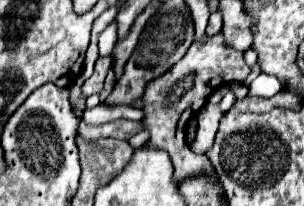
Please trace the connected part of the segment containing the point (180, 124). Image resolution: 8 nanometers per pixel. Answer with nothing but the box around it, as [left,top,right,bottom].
[142,34,250,184]

